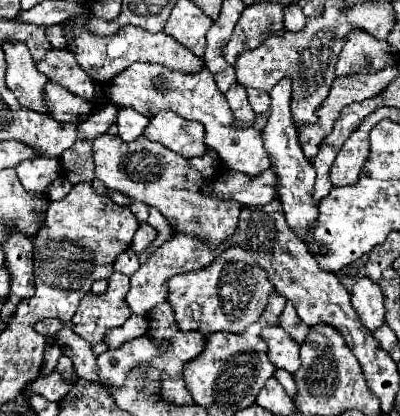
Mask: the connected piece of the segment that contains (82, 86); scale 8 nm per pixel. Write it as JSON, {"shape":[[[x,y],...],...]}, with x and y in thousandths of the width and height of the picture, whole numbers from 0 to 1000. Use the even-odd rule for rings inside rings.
{"shape":[[[170,118],[155,123],[120,123],[115,142],[90,151],[95,171],[115,175],[115,185],[130,200],[145,200],[155,209],[170,209],[170,219],[180,219],[185,228],[215,233],[215,238],[235,238],[240,228],[240,195],[225,190],[225,180],[215,180],[195,147],[185,142],[185,132]]]}

